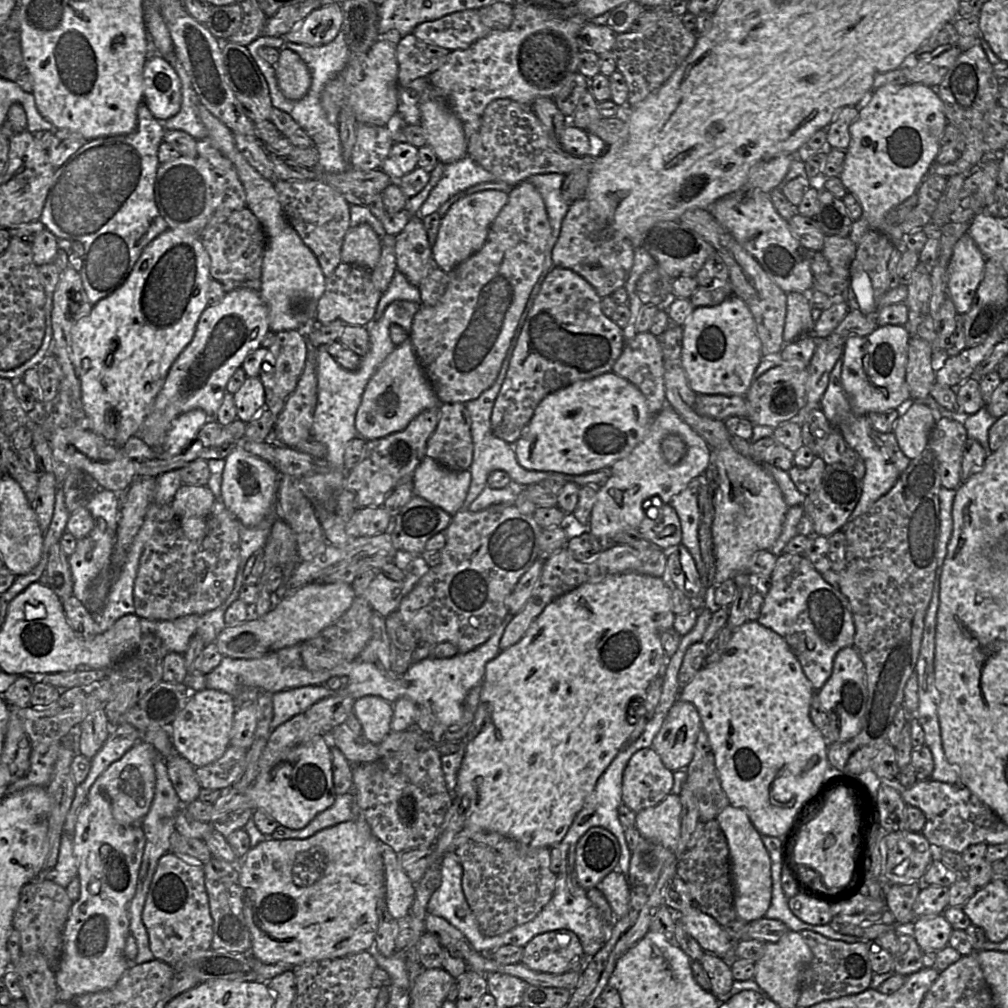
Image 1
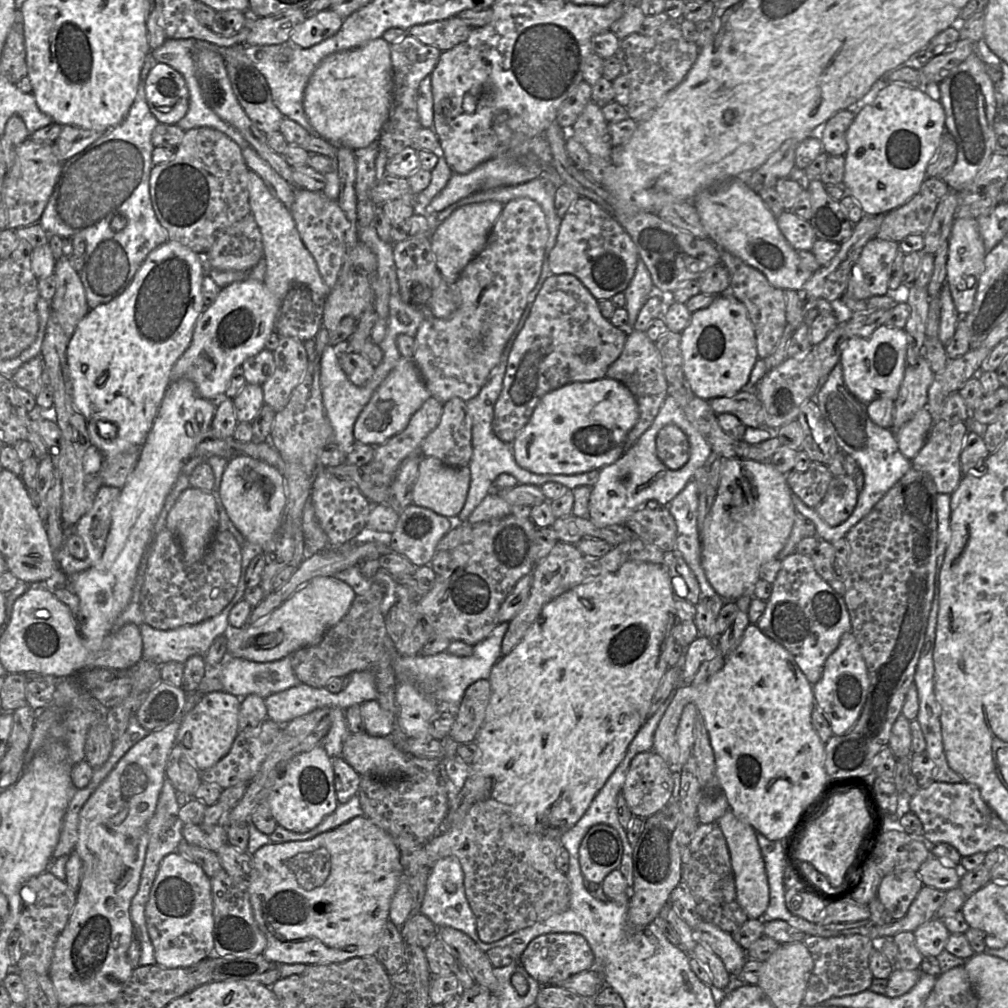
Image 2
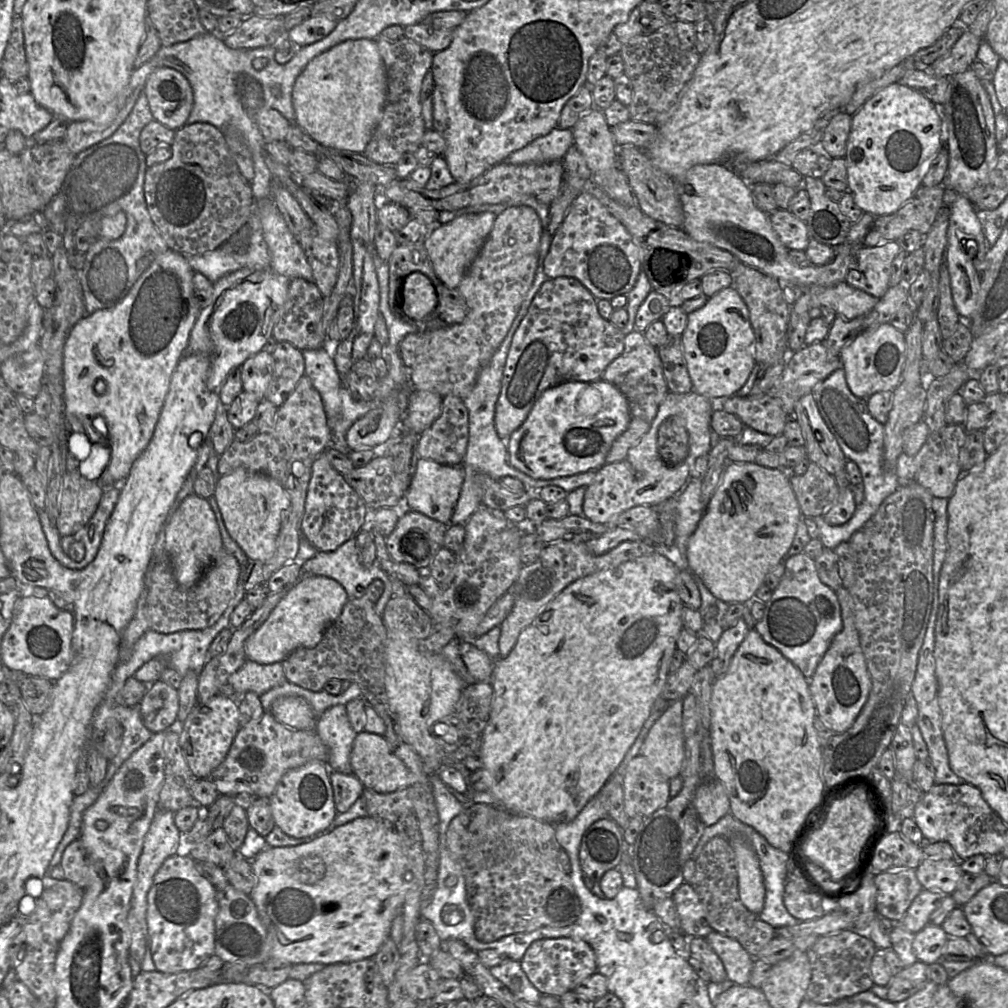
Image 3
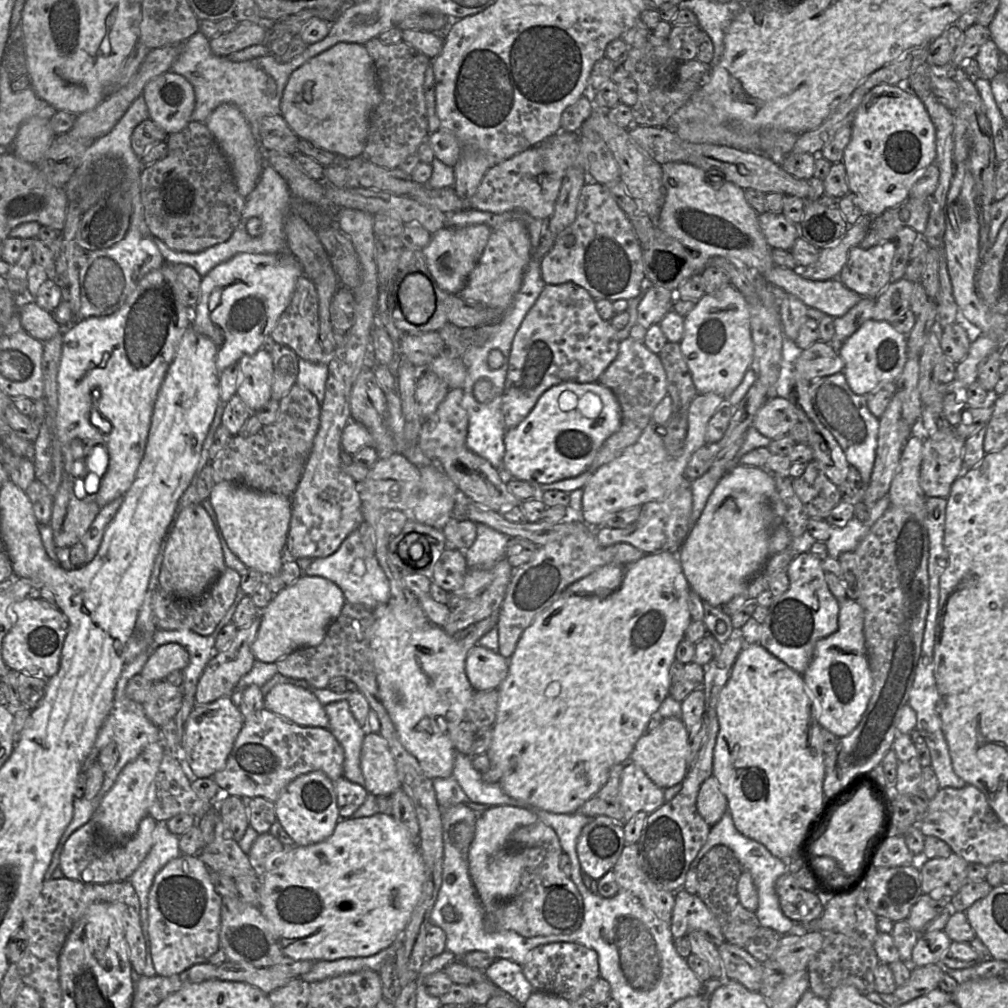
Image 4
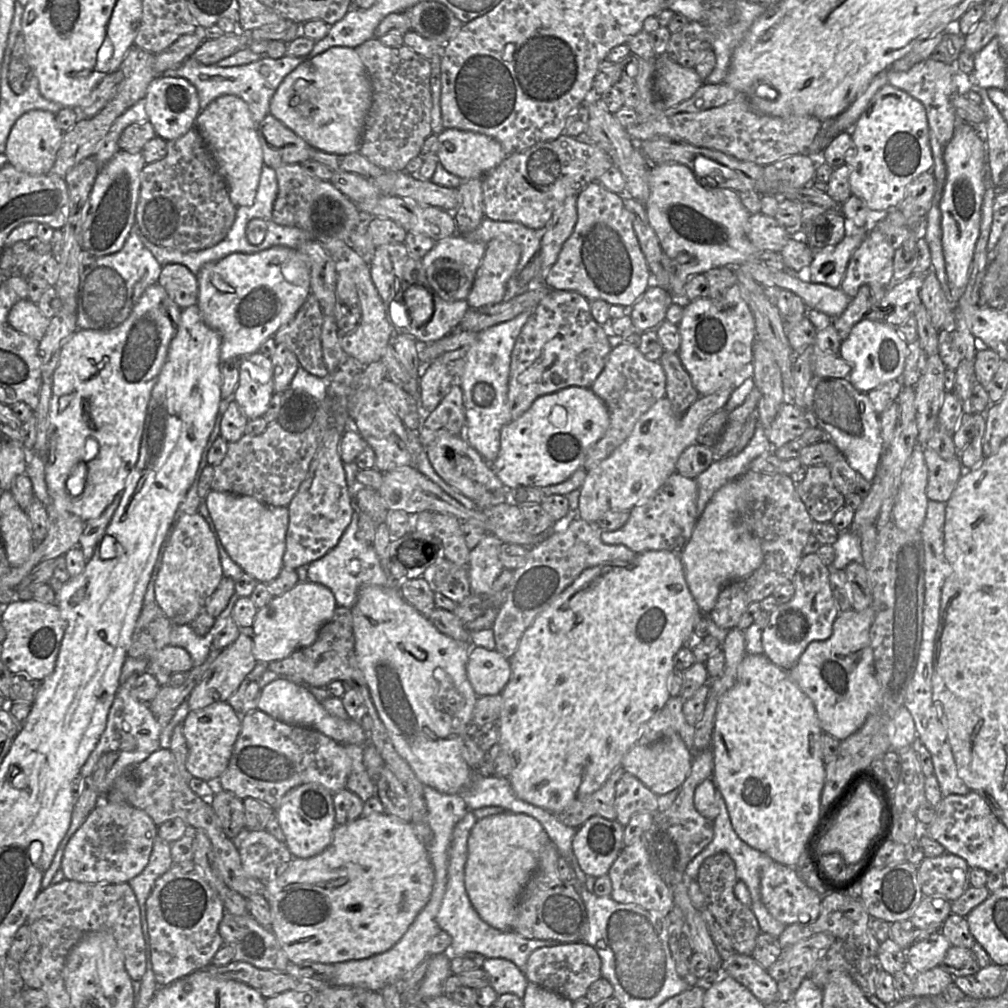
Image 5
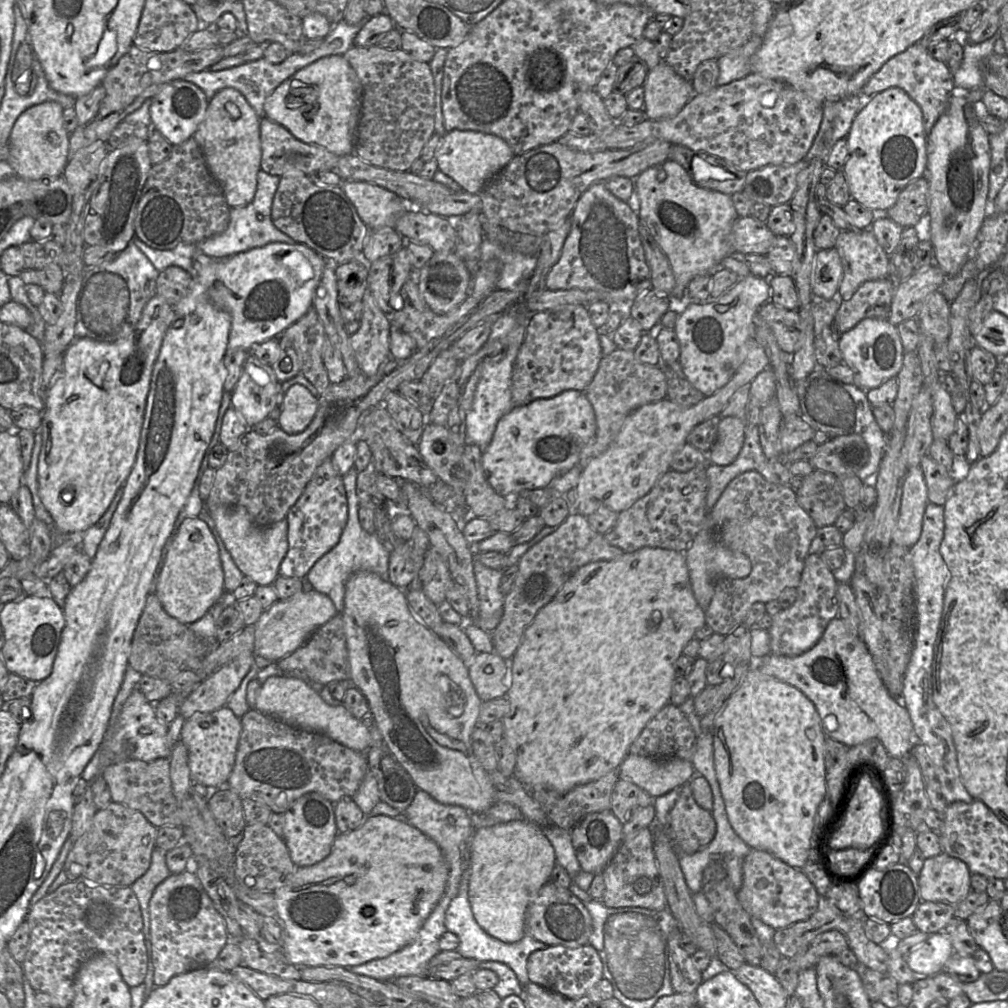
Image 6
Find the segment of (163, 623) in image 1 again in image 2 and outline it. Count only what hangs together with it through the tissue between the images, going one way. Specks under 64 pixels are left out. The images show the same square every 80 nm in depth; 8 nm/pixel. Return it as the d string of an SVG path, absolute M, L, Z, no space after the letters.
M241 573L237 590L230 603L218 615L197 624L184 625L171 630L159 630L144 622L144 624L140 626L143 648L142 659L163 665L171 661L184 664L187 659L193 655L204 657L213 641L218 636L227 634L230 630L228 621L229 612L241 599L244 599L245 589L245 576Z

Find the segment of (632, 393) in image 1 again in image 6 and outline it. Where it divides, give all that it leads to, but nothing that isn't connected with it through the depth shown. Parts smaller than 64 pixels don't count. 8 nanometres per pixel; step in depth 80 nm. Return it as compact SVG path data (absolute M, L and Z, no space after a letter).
M566 390L552 397L514 406L499 419L490 444L482 451L482 467L486 479L495 492L506 499L513 499L525 490L547 487L554 478L578 464L581 449L595 432L594 410L584 391Z

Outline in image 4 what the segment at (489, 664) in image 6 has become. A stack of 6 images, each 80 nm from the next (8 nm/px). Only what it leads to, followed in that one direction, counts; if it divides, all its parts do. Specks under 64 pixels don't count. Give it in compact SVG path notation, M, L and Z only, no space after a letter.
M479 645L467 654L465 672L475 691L497 690L508 673L508 659Z

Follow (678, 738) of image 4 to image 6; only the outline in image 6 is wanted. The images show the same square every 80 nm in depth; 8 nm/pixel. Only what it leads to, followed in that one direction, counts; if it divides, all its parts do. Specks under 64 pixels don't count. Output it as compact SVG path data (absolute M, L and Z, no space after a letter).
M628 753L619 766L619 779L634 783L653 798L682 787L695 774L692 762L680 758L654 759Z

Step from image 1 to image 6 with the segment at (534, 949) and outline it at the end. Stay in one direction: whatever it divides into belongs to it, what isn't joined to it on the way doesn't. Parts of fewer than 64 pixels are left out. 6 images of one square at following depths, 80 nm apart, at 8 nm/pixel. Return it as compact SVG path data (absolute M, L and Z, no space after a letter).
M590 944L578 948L552 945L534 951L528 957L527 972L530 982L576 1001L586 996L589 989L603 979L603 964L598 952Z

